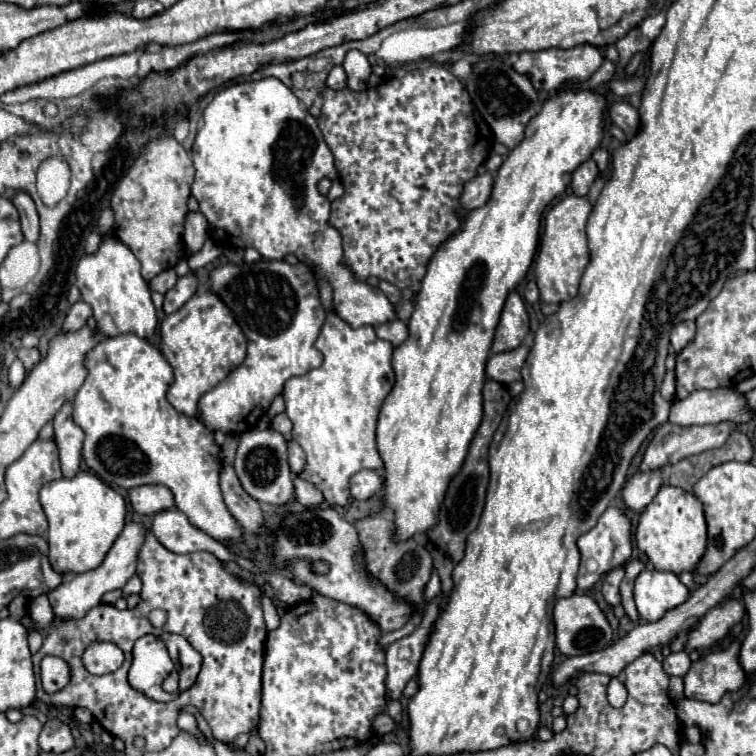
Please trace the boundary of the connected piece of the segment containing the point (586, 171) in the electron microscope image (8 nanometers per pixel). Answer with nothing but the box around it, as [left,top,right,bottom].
[570,159,598,195]

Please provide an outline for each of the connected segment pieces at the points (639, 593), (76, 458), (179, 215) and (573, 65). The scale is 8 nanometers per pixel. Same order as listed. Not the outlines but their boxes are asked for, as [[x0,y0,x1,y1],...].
[[634,569,690,623],[54,401,84,477],[110,137,194,281],[514,45,604,91]]

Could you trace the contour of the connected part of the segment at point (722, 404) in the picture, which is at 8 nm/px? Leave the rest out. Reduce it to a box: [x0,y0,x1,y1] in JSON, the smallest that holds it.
[670,387,752,427]

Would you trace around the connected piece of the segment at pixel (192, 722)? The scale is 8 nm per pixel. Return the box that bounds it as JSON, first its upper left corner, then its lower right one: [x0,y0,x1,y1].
[178,713,200,735]

